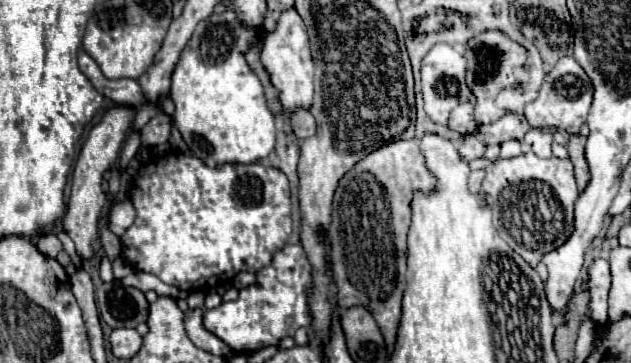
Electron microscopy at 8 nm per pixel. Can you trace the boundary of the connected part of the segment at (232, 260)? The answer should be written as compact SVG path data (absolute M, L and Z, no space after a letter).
M168 153L138 171L128 195L136 209L136 219L120 237L122 255L132 269L154 273L164 283L184 291L208 291L228 285L240 271L256 273L270 265L274 253L288 243L292 233L288 179L282 171L260 163L208 167L204 161L198 161L198 157Z

